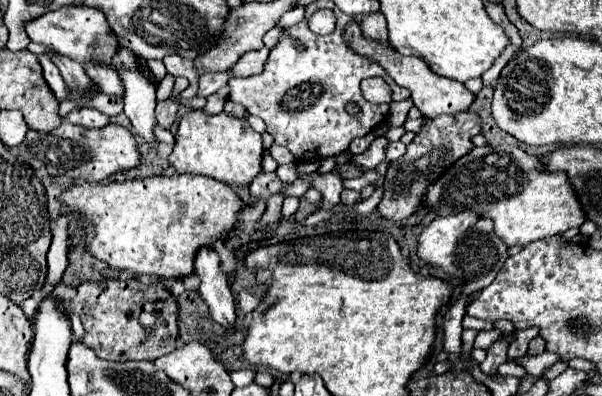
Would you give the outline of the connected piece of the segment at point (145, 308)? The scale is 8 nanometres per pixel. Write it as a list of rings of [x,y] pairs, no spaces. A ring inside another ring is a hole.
[[[108,280],[100,284],[94,282],[94,294],[98,302],[92,302],[92,282],[84,282],[78,286],[76,298],[66,300],[62,306],[66,312],[76,312],[80,316],[86,330],[84,344],[92,348],[98,358],[110,362],[156,360],[174,350],[174,340],[178,336],[178,304],[164,288],[164,282],[152,282],[146,290],[138,290],[138,280]],[[142,312],[156,316],[156,326],[150,334],[138,322]]]

